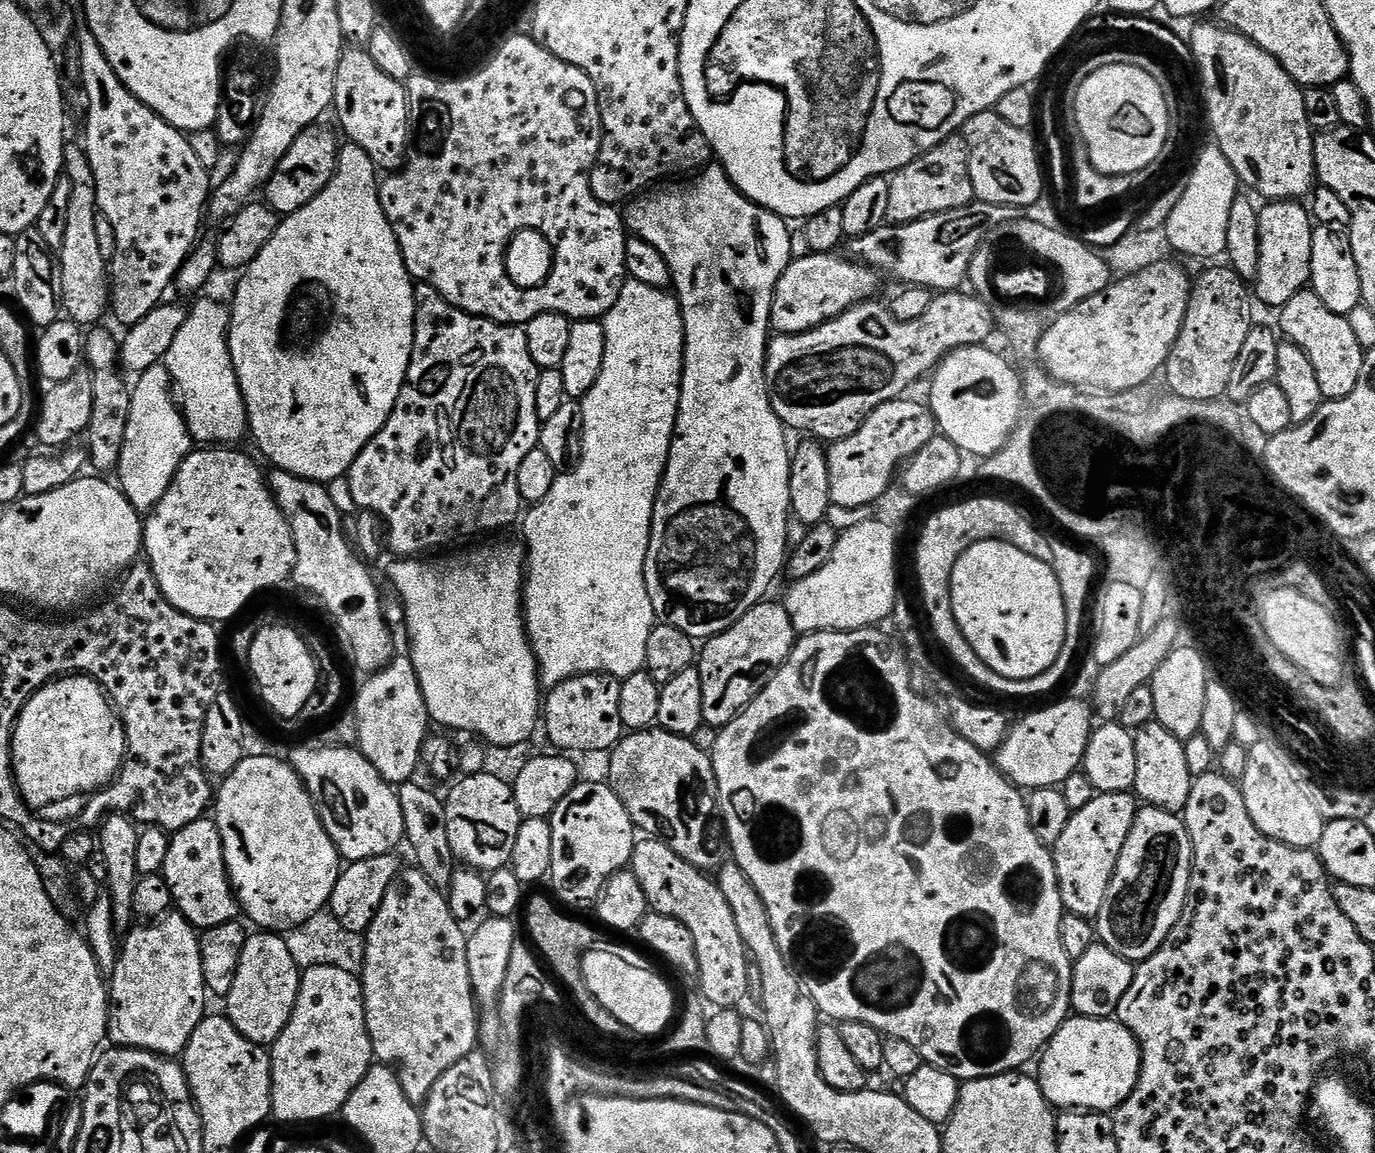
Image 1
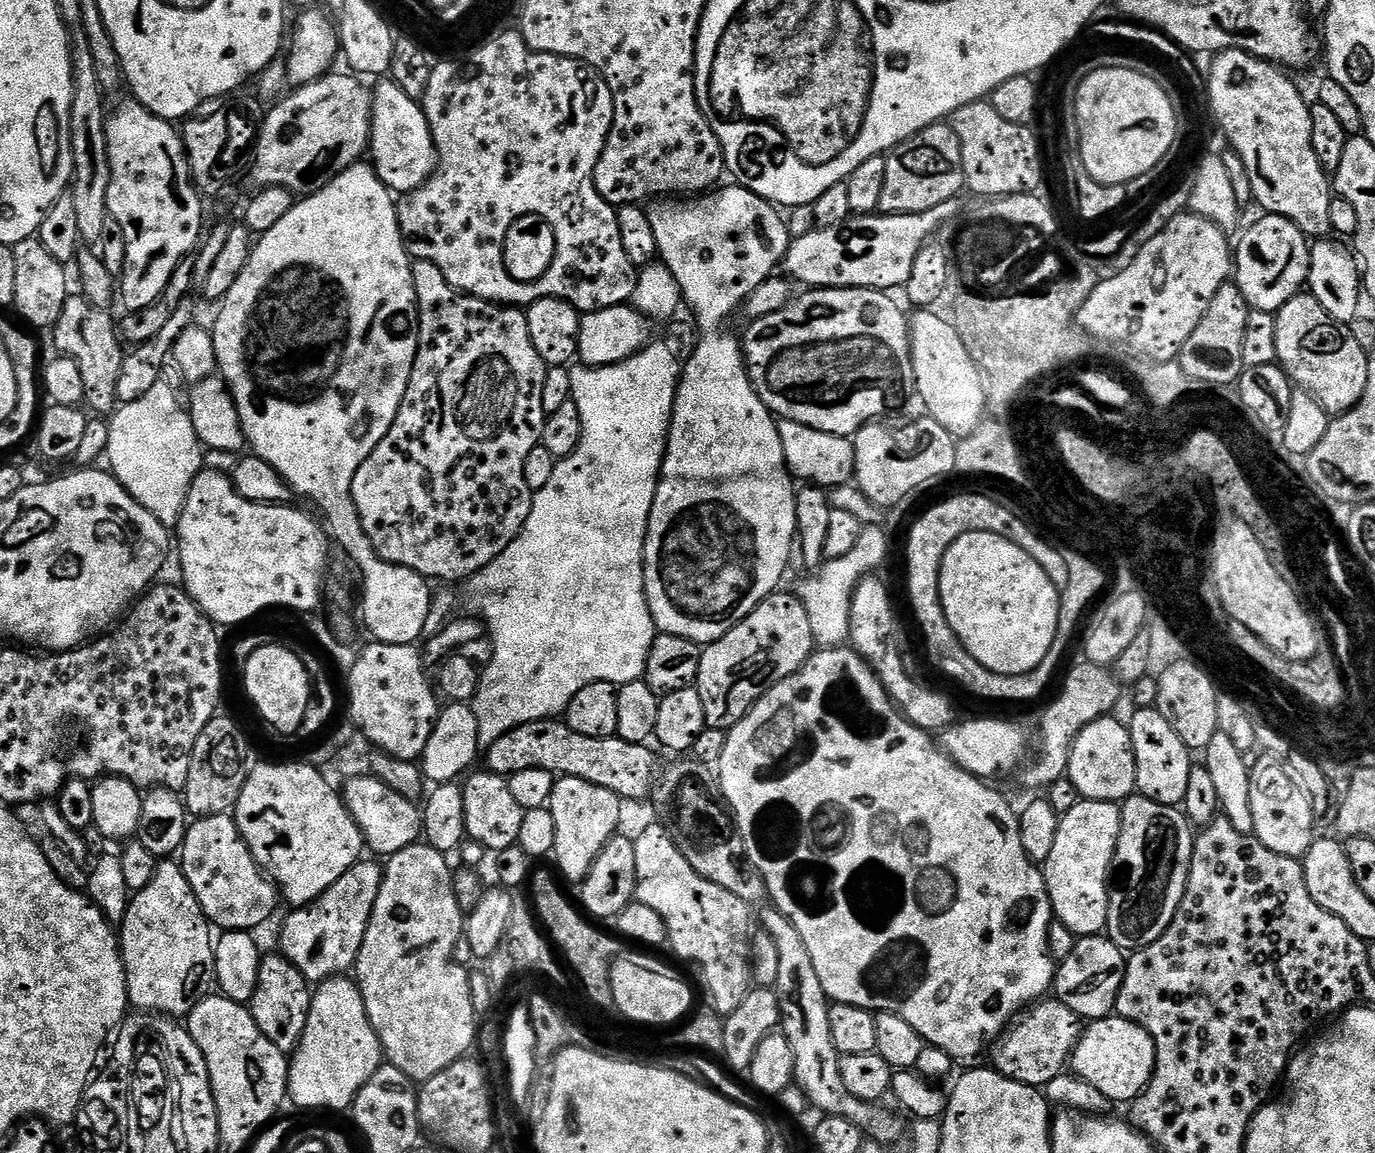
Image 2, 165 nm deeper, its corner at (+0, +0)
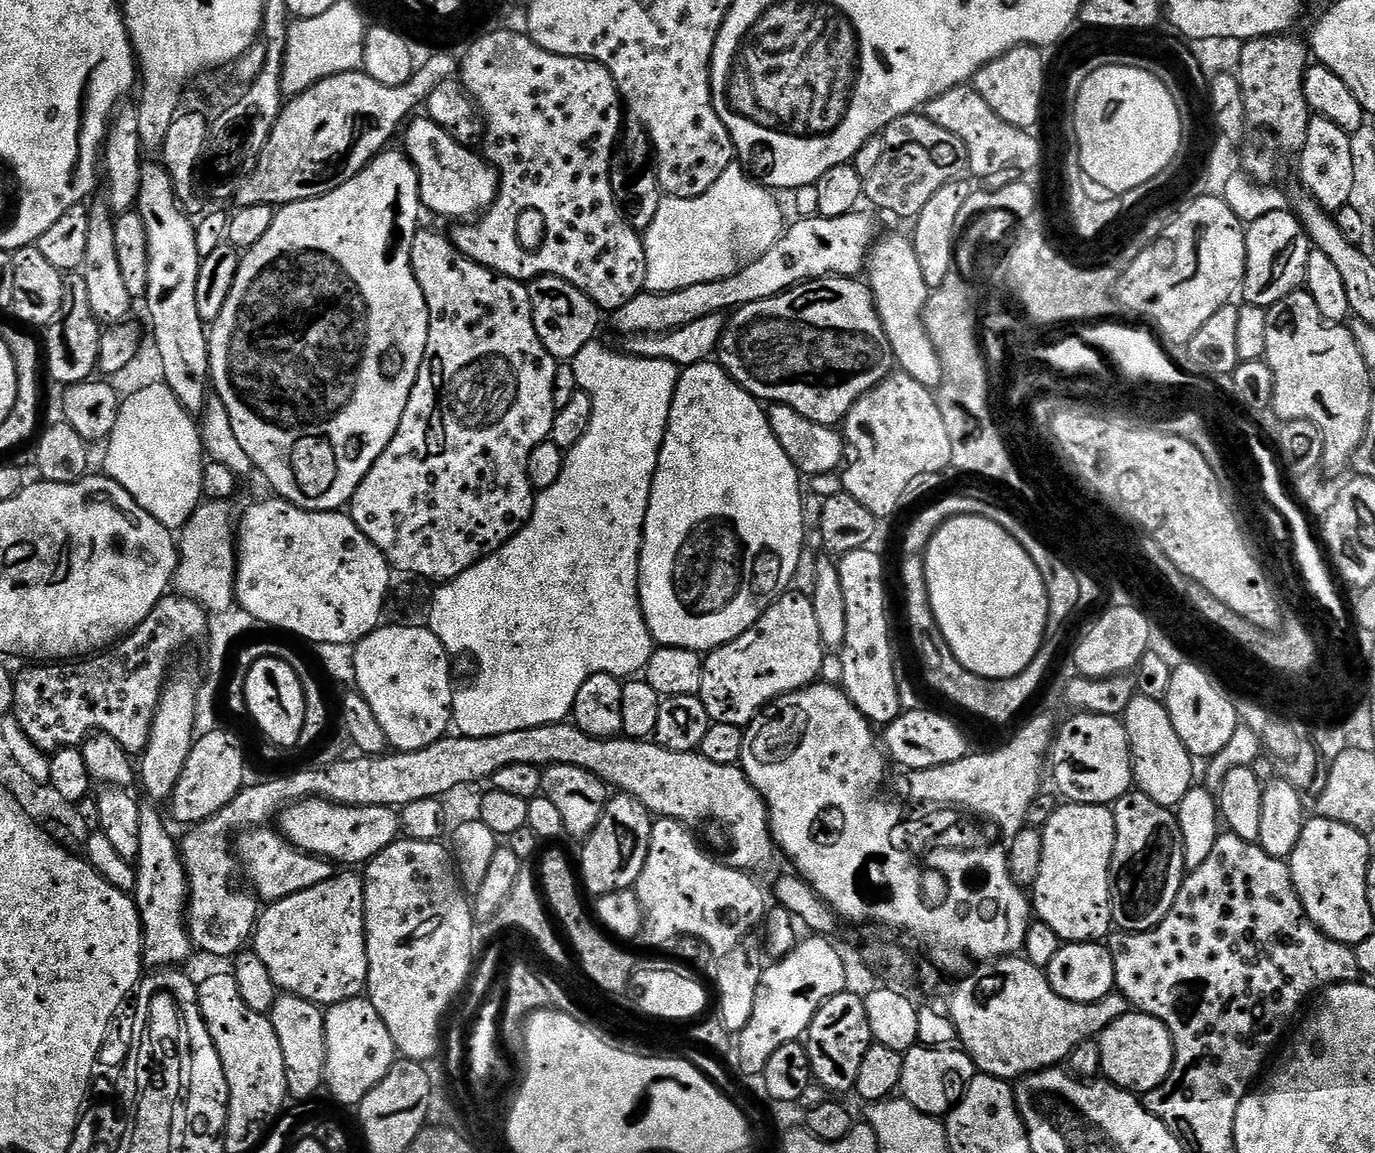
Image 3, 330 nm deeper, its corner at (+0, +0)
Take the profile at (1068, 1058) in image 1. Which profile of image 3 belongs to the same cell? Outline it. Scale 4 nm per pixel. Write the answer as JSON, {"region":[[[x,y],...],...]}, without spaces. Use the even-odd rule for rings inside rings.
{"region":[[[1135,1010],[1118,1018],[1106,1031],[1101,1032],[1098,1043],[1102,1054],[1101,1073],[1108,1083],[1116,1084],[1133,1094],[1143,1094],[1159,1088],[1170,1074],[1172,1060],[1176,1057],[1166,1026],[1158,1022],[1158,1018]]]}

